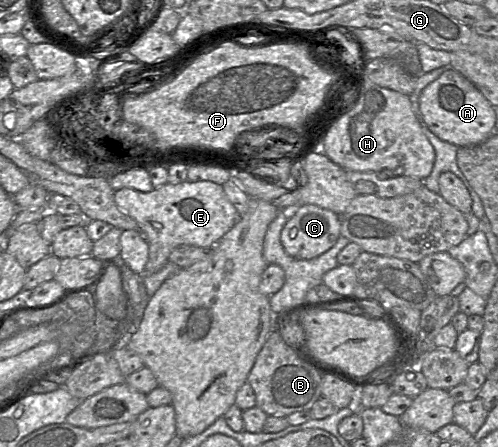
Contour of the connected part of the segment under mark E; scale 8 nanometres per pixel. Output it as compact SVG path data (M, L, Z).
M211 181L166 183L150 192L121 188L114 192L114 201L118 208L138 223L139 232L148 243L149 254L144 274L161 270L168 262L171 251L179 245L211 248L240 217L226 197L222 185Z

